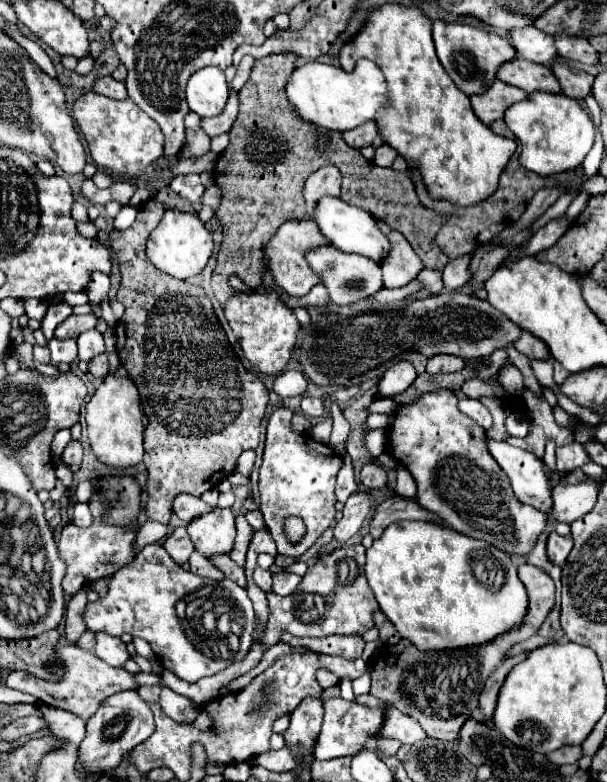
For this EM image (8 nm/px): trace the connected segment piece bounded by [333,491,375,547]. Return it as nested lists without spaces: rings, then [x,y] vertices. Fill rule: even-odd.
[[[365,491],[351,495],[351,499],[343,507],[341,521],[337,521],[337,525],[333,527],[333,539],[335,539],[337,547],[345,545],[359,531],[363,519],[369,515],[373,503],[375,501]]]

